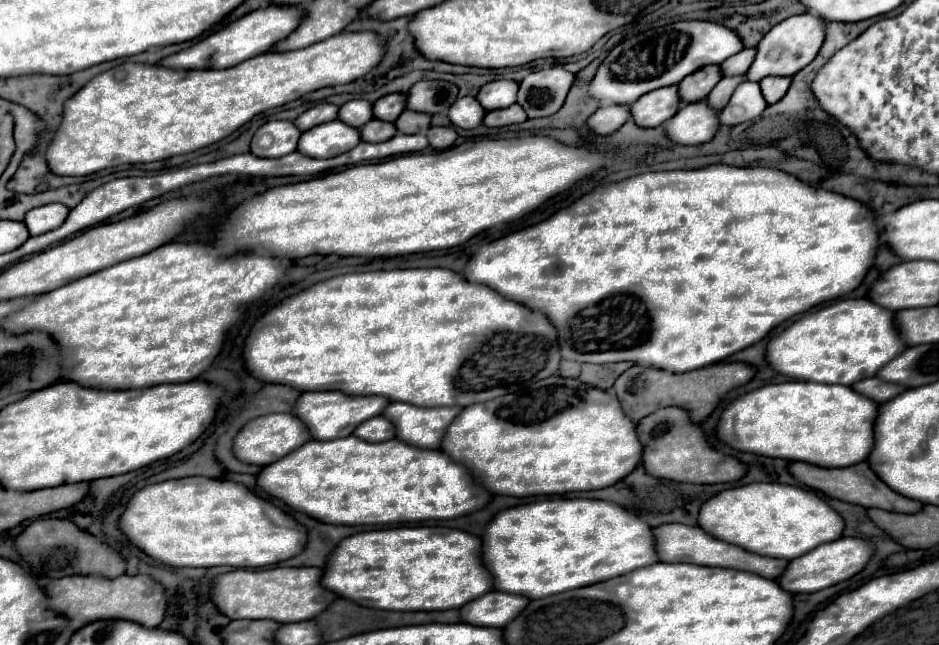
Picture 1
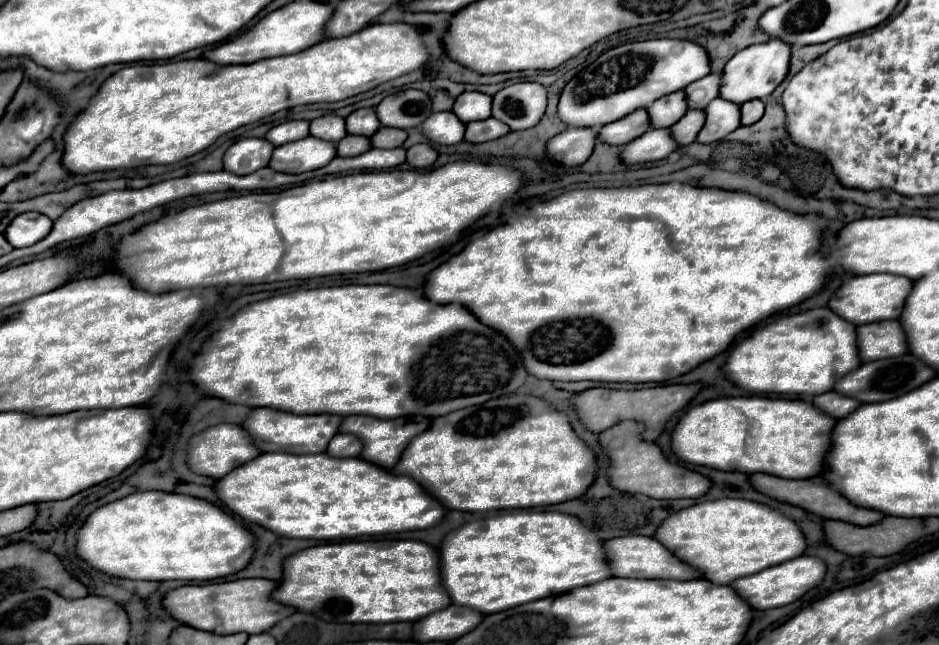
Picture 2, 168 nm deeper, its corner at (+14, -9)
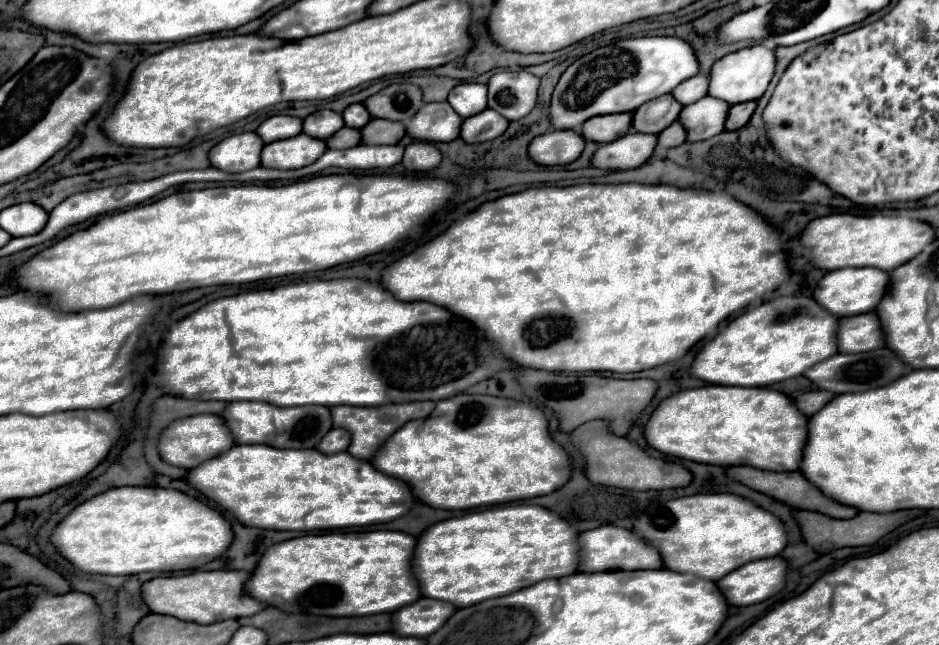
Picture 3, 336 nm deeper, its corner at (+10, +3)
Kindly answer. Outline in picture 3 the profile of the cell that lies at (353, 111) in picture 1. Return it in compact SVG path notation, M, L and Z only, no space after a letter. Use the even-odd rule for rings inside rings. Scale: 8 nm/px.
M319 110L303 120L303 134L319 138L319 140L327 140L343 126L345 126L345 122L343 122L341 114L331 112L331 110Z

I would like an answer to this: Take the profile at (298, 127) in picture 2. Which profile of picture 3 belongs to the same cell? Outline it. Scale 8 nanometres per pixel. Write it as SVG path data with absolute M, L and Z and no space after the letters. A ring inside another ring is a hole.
M271 116L257 128L257 134L261 136L263 144L269 144L273 140L285 140L297 136L301 132L301 124L303 120L293 116Z

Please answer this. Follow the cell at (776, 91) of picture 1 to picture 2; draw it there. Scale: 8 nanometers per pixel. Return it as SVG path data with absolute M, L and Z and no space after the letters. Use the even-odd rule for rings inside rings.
M749 100L745 104L741 104L741 124L749 126L755 124L765 112L765 104L761 100Z

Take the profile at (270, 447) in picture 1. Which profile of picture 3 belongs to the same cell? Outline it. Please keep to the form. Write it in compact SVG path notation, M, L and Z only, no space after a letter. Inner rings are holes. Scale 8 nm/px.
M197 414L197 416L189 416L189 418L179 418L173 420L169 426L165 426L159 434L159 442L157 442L157 450L163 462L171 464L171 466L179 466L179 468L195 468L201 462L229 450L233 446L233 438L229 434L229 430L225 428L223 420L215 414Z

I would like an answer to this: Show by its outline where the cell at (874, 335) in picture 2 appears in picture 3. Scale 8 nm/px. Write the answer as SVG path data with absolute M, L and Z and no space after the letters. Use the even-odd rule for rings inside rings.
M875 312L839 318L837 350L845 354L871 352L883 346L883 332Z

